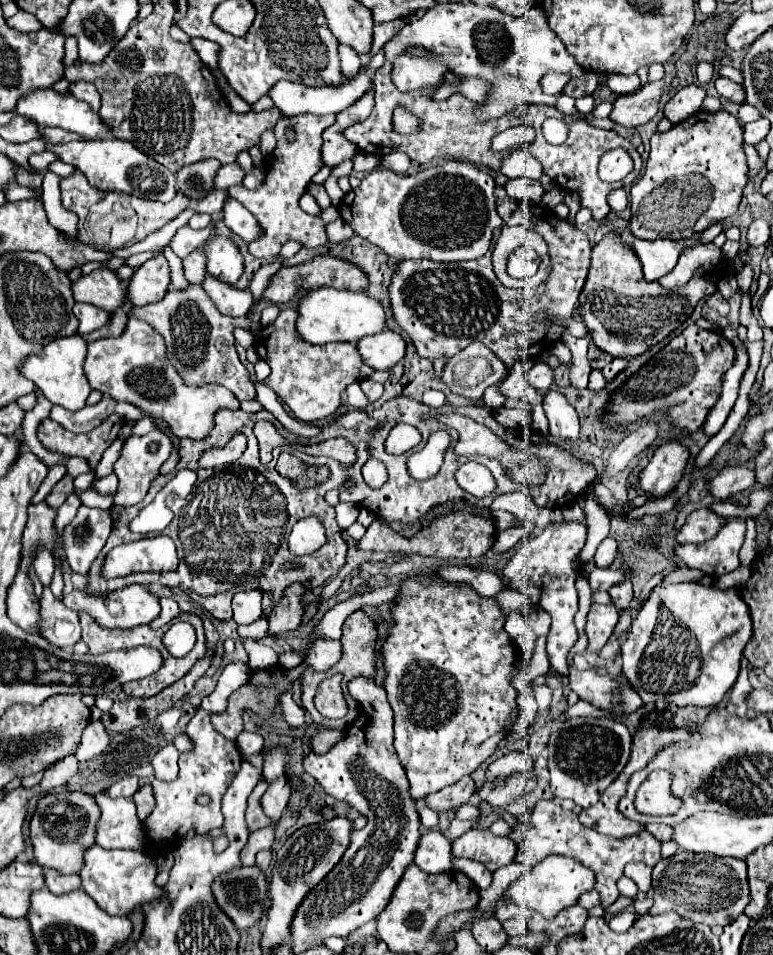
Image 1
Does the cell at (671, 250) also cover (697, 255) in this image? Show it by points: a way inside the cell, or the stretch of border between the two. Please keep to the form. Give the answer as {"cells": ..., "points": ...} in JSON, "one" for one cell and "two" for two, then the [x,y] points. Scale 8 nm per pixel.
{"cells":"two","points":[[659,281],[662,277],[673,271],[681,254],[690,245],[713,243]]}

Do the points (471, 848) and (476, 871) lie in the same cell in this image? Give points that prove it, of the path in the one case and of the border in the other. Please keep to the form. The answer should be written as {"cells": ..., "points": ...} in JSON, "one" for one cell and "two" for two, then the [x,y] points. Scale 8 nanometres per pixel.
{"cells":"two","points":[[454,857],[471,859],[475,862],[482,862],[483,866],[486,866],[487,870],[490,870],[492,873]]}

